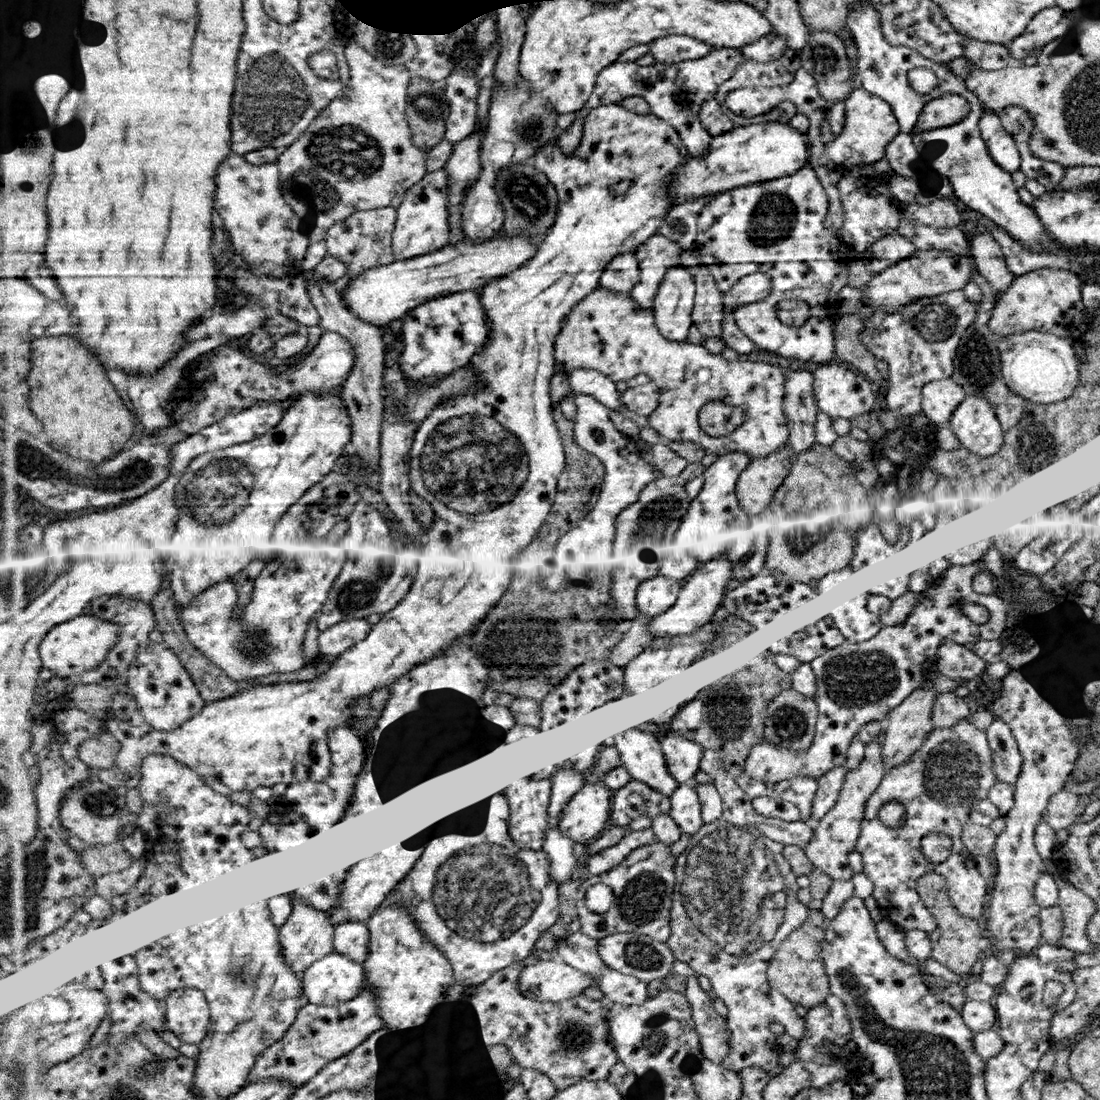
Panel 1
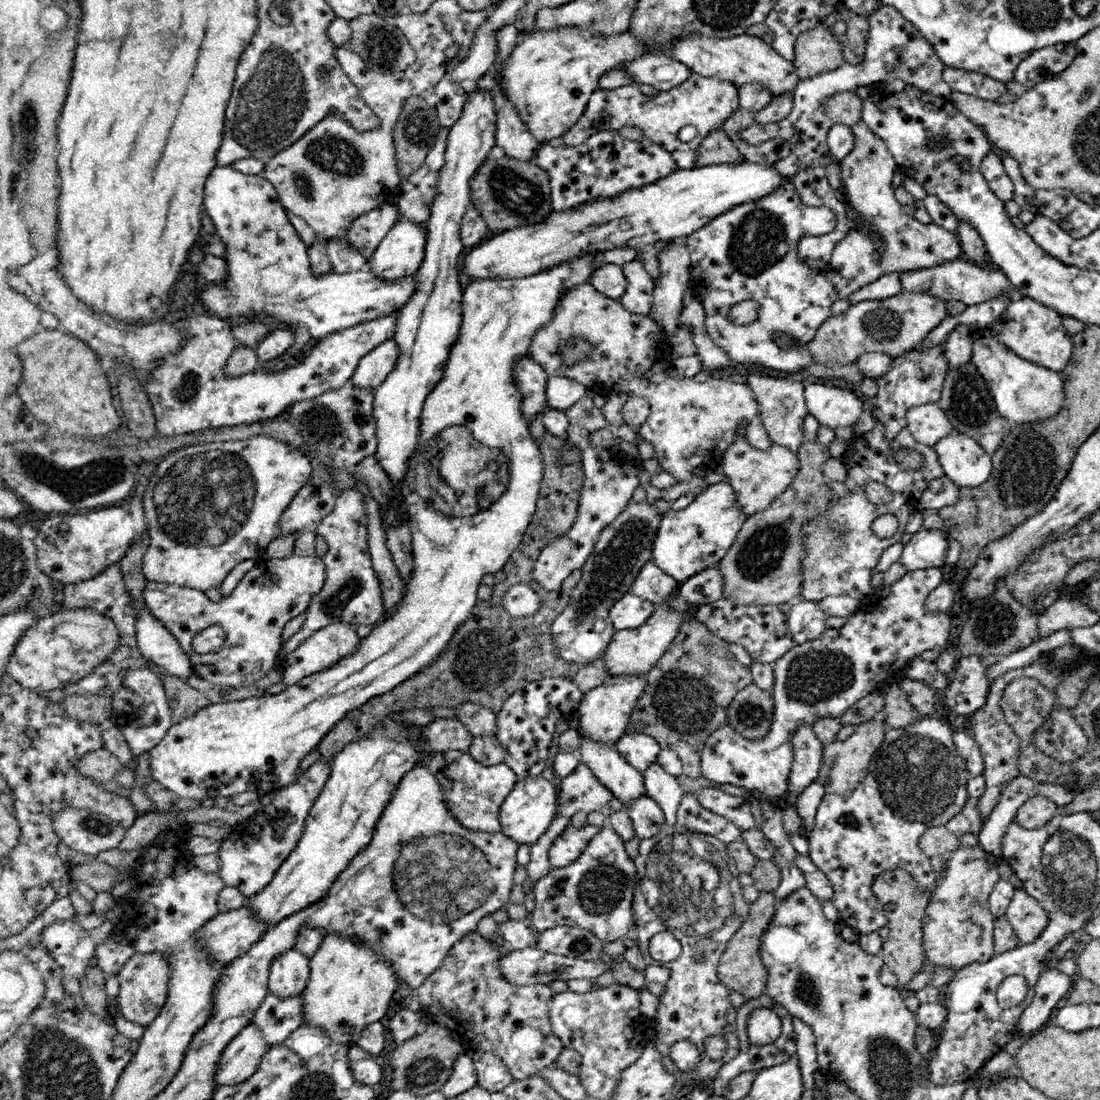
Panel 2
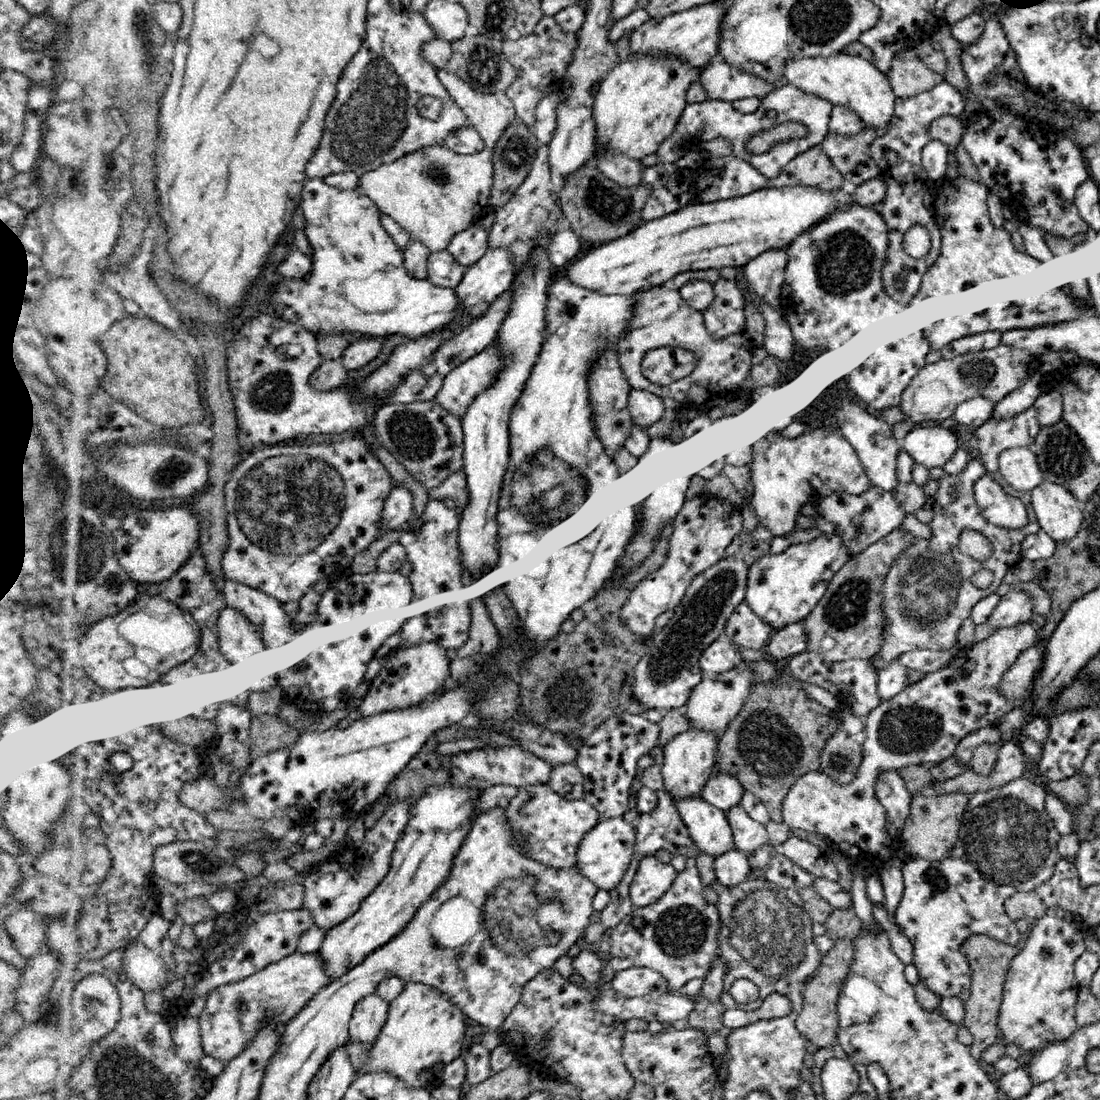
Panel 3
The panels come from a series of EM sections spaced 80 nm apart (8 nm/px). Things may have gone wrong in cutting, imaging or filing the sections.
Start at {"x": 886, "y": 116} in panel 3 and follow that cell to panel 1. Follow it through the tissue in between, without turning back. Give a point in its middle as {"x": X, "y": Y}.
{"x": 567, "y": 43}

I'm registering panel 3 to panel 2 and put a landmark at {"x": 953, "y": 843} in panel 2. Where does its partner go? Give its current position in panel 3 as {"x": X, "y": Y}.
{"x": 1040, "y": 908}

